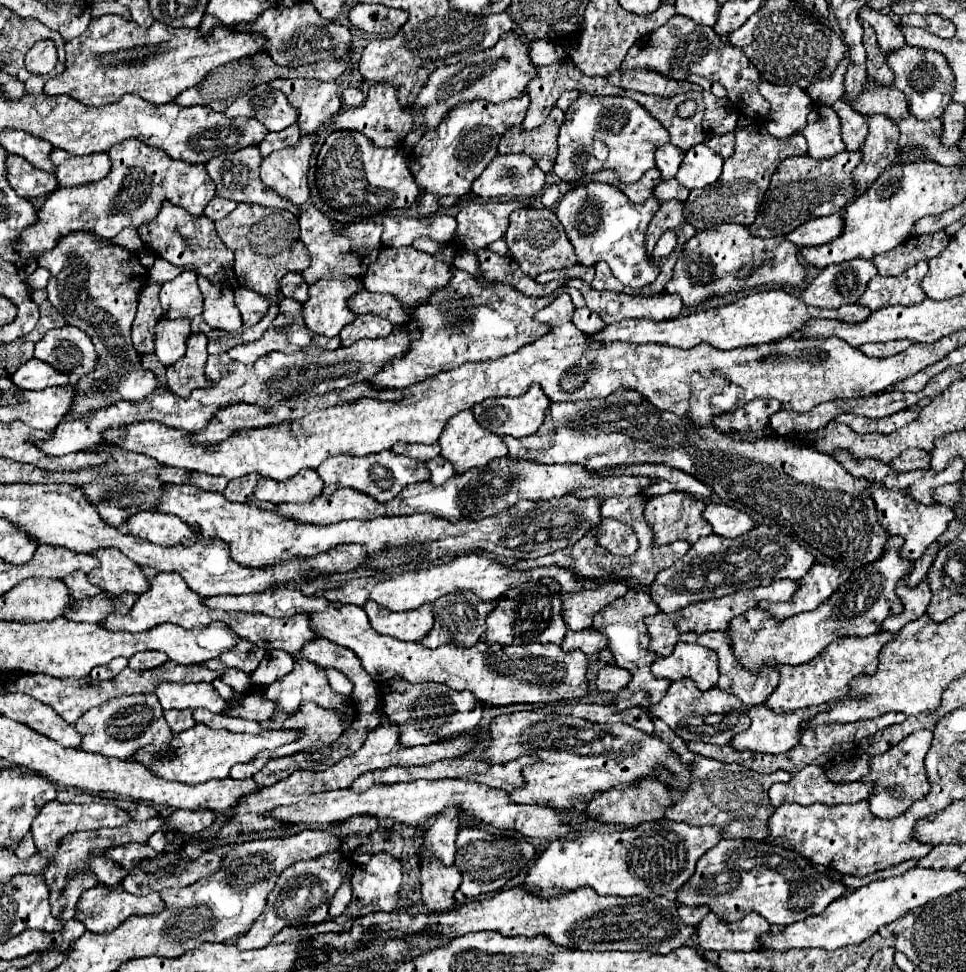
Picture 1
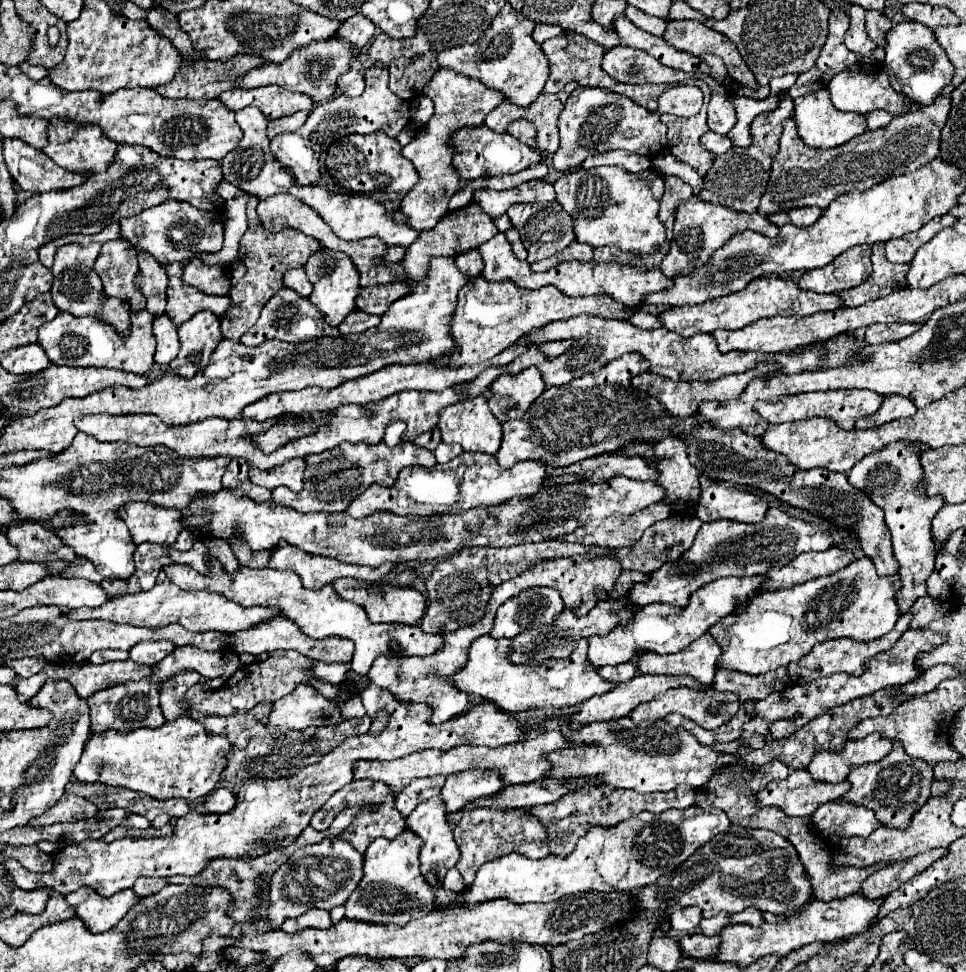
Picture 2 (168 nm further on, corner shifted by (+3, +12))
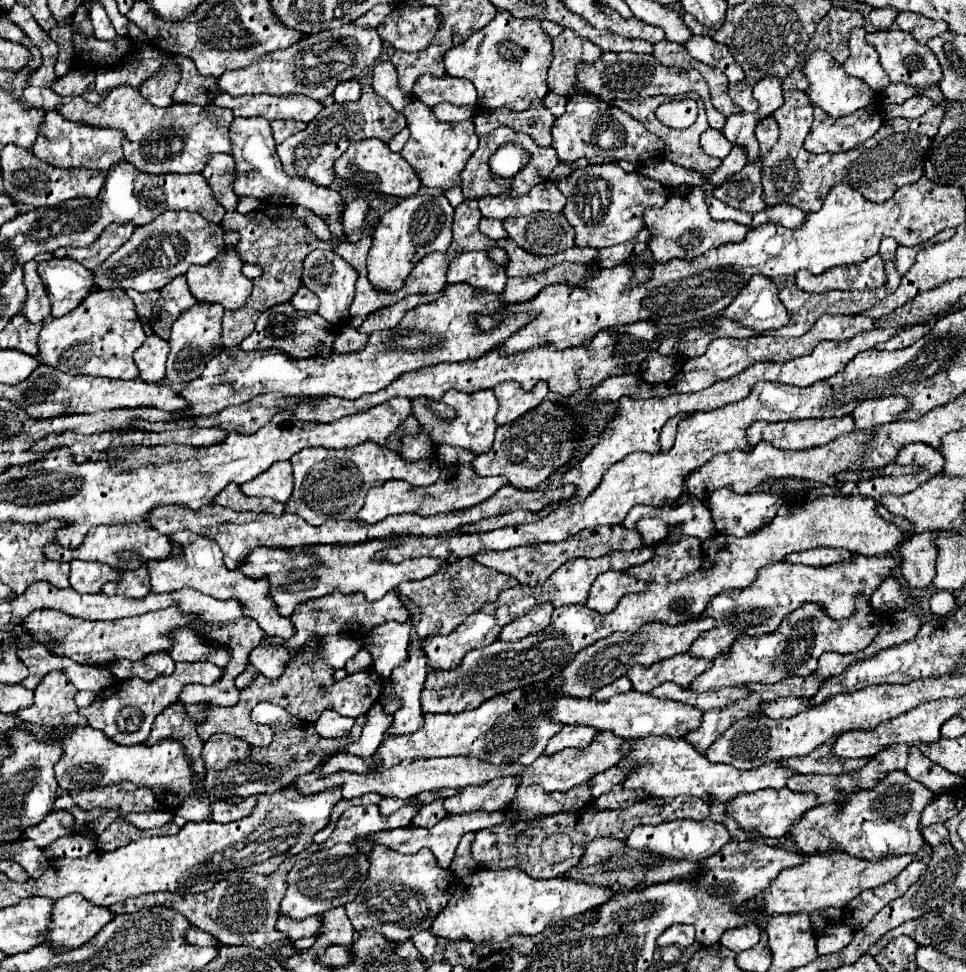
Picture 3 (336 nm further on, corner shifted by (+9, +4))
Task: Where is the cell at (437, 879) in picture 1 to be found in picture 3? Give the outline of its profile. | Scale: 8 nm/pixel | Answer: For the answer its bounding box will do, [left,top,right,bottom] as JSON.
[412,798,446,828]

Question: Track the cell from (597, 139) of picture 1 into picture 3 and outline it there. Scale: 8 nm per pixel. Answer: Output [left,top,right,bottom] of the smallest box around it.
[552,94,664,164]

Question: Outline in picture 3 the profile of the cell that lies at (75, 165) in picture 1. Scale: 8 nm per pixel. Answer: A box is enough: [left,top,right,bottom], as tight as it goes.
[32,112,124,170]

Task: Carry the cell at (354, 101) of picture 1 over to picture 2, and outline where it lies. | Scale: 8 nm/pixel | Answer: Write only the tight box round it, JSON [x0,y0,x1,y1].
[338,70,364,96]

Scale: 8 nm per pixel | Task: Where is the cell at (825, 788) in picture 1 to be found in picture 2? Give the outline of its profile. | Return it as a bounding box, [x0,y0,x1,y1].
[756,770,848,816]

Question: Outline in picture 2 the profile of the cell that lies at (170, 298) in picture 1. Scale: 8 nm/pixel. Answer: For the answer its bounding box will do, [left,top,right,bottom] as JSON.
[184,258,232,296]

